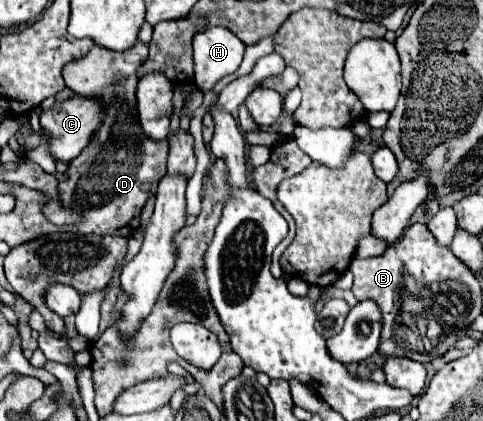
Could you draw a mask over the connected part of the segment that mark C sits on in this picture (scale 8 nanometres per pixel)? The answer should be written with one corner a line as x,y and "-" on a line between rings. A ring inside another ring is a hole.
74,96
68,102
56,102
52,108
48,108
46,112
40,114
40,128
44,134
48,134
50,138
44,140
40,134
32,134
26,138
24,142
24,152
32,152
36,150
40,144
48,144
48,152
56,162
70,162
74,160
90,142
92,132
100,126
102,122
102,106
100,102
92,100
92,98
82,98
82,96

